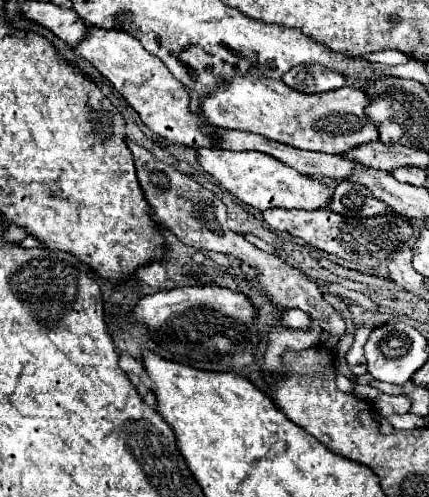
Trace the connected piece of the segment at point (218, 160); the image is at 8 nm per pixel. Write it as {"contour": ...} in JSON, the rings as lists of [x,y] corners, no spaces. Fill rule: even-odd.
{"contour":[[[221,148],[197,150],[199,164],[205,172],[215,176],[231,194],[249,204],[251,208],[265,212],[269,208],[299,208],[299,210],[321,210],[331,200],[327,184],[293,170],[291,166],[261,152],[233,152]]]}

